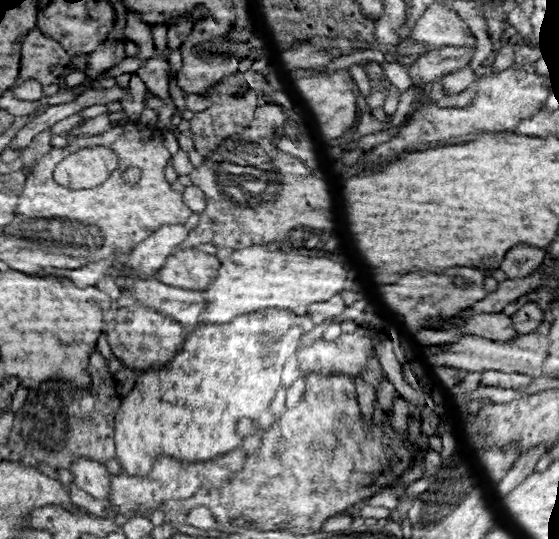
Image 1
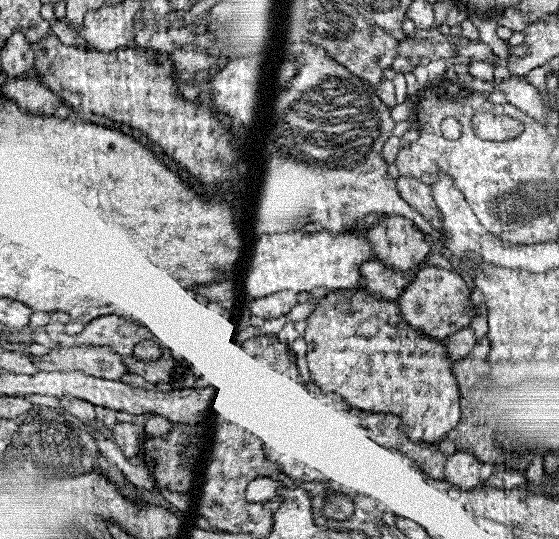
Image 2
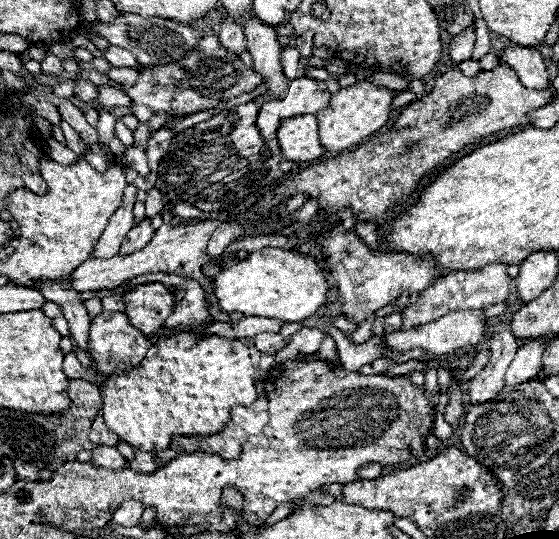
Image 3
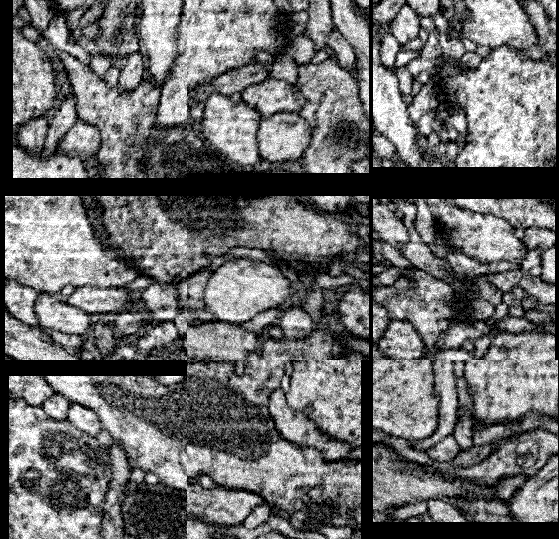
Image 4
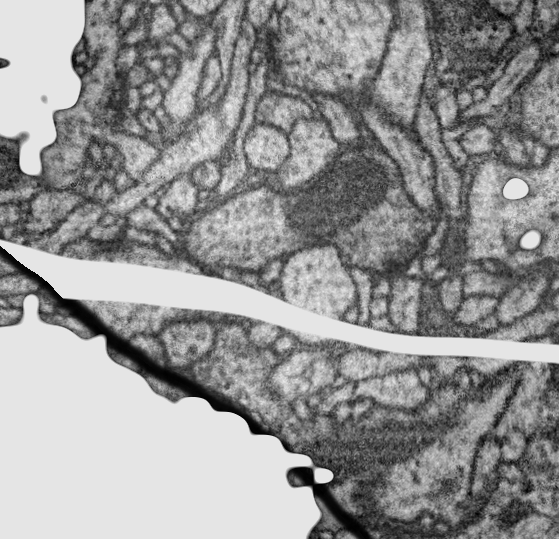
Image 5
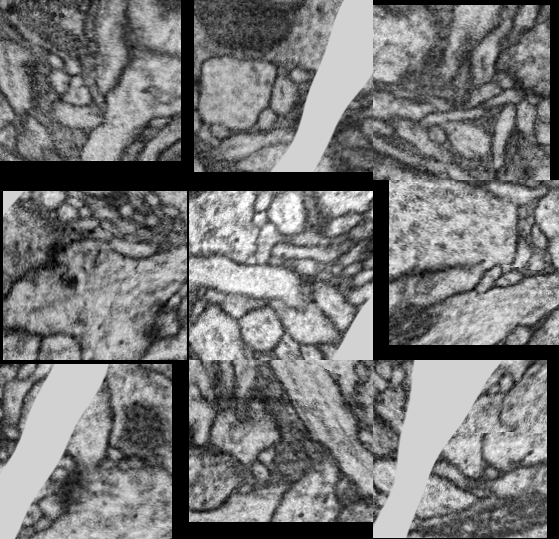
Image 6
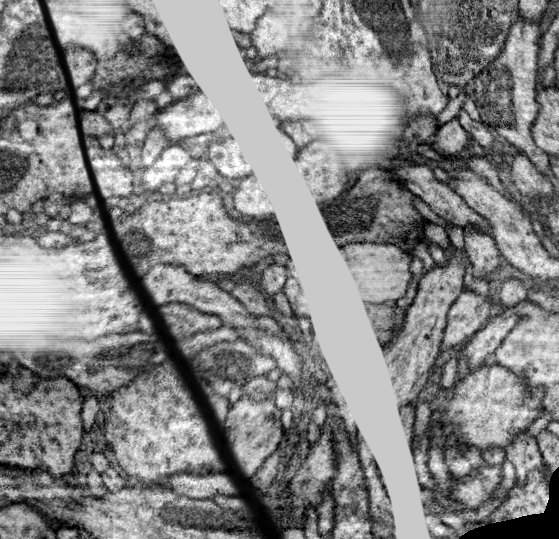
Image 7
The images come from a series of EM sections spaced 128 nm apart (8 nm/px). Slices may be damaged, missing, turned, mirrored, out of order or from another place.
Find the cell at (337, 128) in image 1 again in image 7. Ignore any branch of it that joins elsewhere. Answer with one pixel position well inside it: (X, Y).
(317, 178)

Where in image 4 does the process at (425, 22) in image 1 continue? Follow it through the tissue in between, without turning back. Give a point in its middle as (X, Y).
(65, 118)

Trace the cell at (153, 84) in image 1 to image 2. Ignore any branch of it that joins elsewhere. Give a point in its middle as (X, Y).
(421, 13)

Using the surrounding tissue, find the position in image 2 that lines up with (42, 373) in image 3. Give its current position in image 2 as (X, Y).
(505, 347)

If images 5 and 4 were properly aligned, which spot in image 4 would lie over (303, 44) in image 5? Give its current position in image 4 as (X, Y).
(249, 31)

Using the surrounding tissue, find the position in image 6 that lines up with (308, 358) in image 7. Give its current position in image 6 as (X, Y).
(224, 159)

